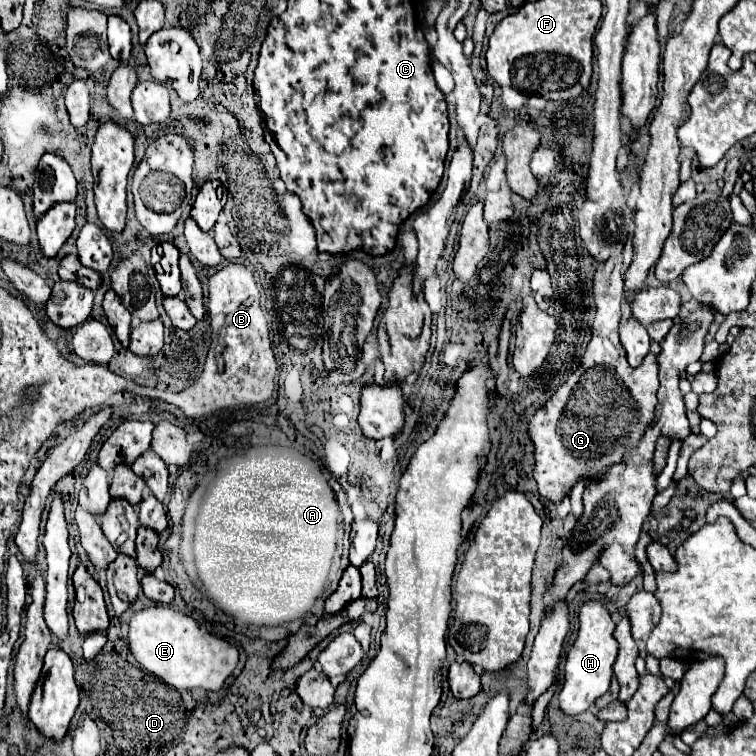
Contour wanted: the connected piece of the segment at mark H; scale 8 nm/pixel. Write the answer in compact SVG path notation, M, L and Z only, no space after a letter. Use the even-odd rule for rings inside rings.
M586 602L580 608L580 634L576 636L576 642L572 644L572 648L566 654L566 664L564 664L564 684L560 690L560 710L566 716L580 716L582 712L586 712L596 698L600 698L612 680L612 664L614 658L618 654L618 642L614 642L614 622L606 610L604 604L600 602Z

